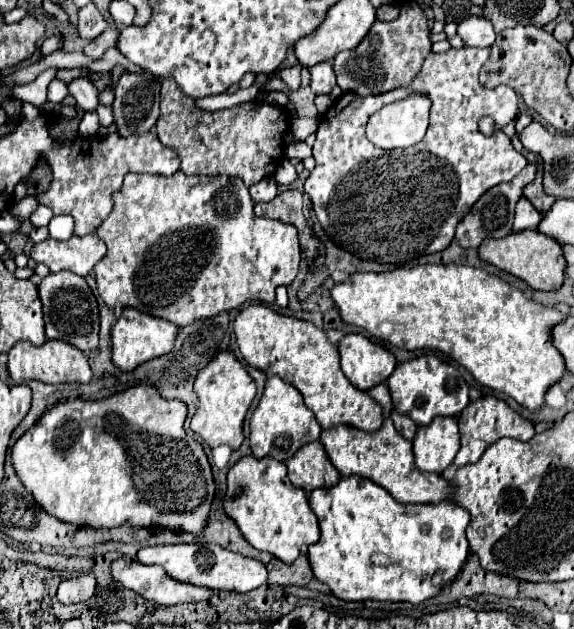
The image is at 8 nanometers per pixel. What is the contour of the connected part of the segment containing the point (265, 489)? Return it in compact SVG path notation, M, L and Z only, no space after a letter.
M245 456L233 468L229 468L229 472L227 472L227 494L223 498L223 510L239 526L243 538L253 548L271 552L273 556L277 556L285 564L291 564L299 556L299 552L305 552L307 546L317 542L321 536L317 516L309 508L307 492L293 486L287 478L287 466L279 460L269 458L269 456L261 458L261 460L257 460L255 456Z

